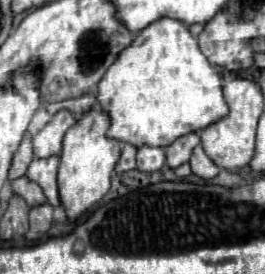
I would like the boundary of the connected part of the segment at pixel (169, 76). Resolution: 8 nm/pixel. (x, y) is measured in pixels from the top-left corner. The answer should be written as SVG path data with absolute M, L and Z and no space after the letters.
M166 17L144 27L136 39L120 51L118 59L108 67L106 75L98 83L98 103L110 117L108 137L134 147L168 147L174 139L208 127L210 123L222 119L228 111L228 105L222 97L220 73L202 55L196 37L190 35L186 25Z

